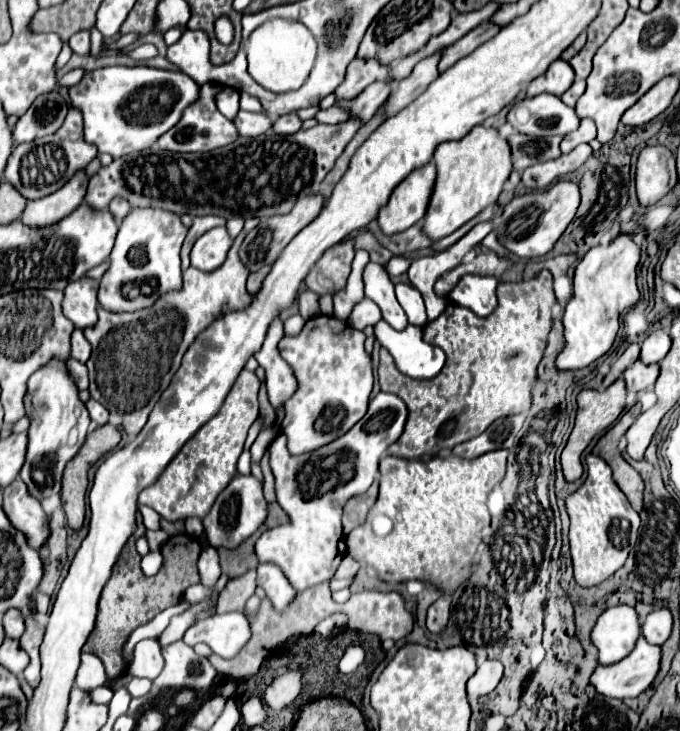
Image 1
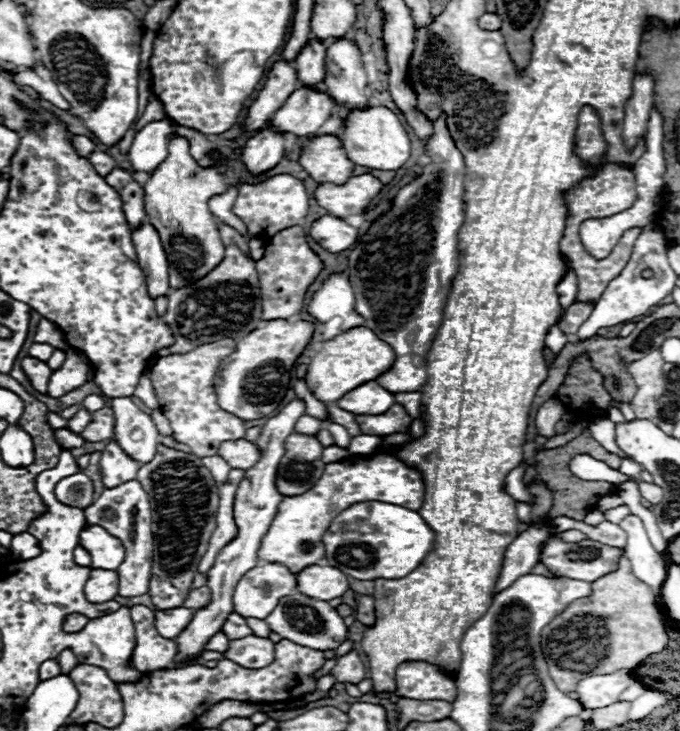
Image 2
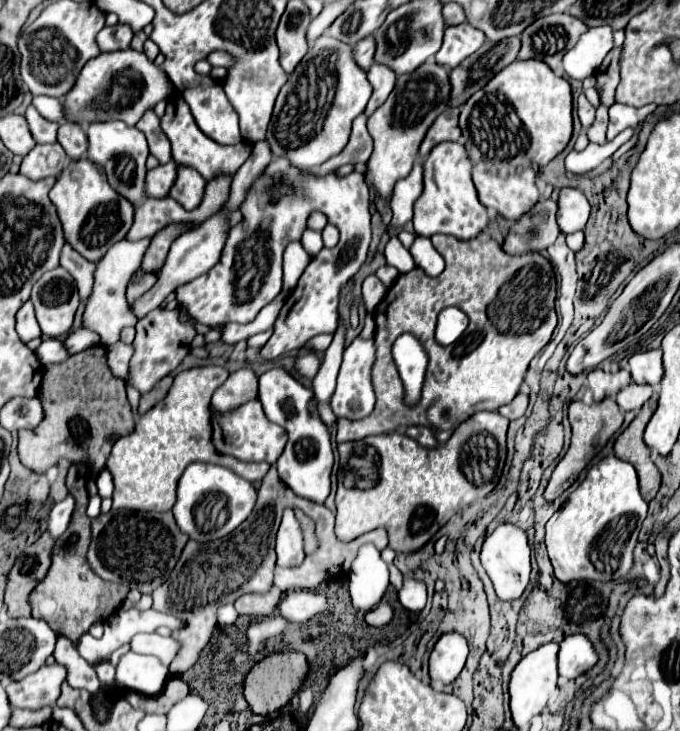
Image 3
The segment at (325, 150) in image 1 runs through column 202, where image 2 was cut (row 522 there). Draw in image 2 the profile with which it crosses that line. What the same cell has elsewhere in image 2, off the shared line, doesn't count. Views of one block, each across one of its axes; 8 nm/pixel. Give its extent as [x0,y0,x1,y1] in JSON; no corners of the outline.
[136,444,218,610]

